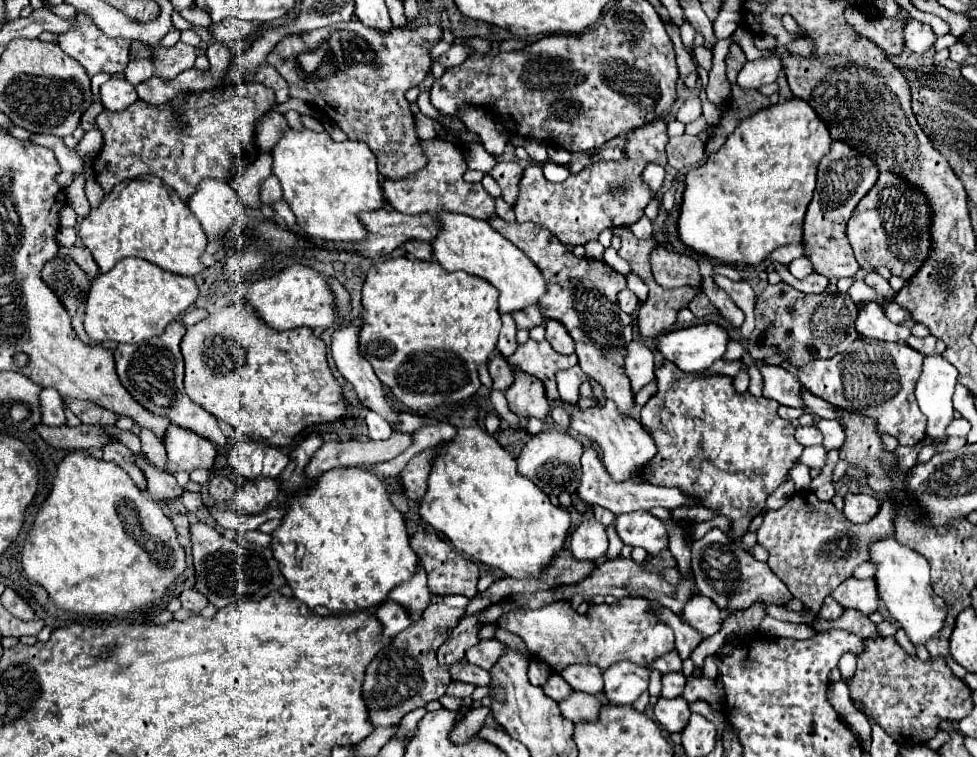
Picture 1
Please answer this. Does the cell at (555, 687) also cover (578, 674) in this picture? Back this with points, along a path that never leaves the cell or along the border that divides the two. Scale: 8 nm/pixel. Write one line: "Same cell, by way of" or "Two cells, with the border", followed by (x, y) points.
Two cells, with the border (559, 672), (559, 675), (561, 675), (561, 677), (563, 677), (563, 679), (567, 681), (569, 685), (571, 685), (574, 691)

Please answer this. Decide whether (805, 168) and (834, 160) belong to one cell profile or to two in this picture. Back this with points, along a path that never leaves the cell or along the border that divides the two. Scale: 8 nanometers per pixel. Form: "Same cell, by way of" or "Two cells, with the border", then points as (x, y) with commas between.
Two cells, with the border (802, 243), (804, 218), (816, 189), (816, 172), (821, 159), (829, 153), (832, 140)

